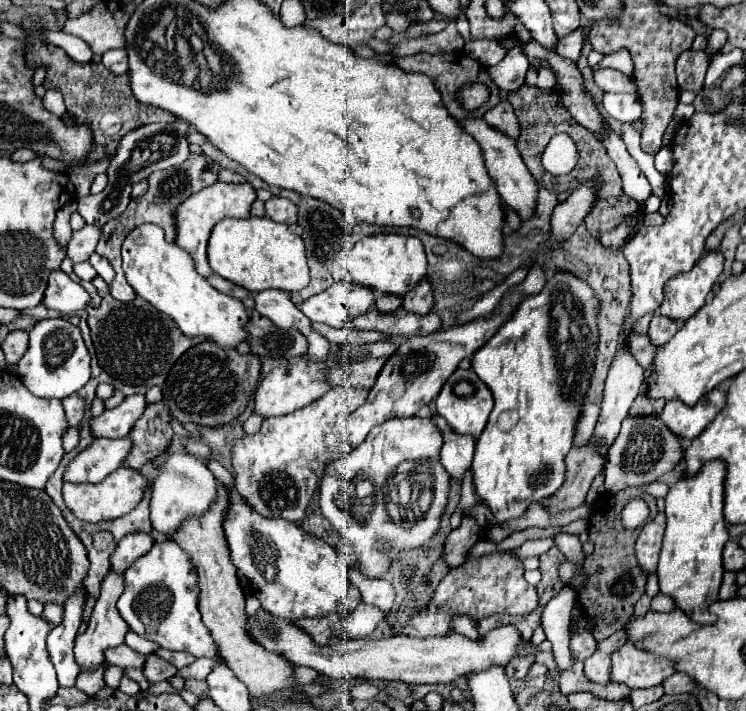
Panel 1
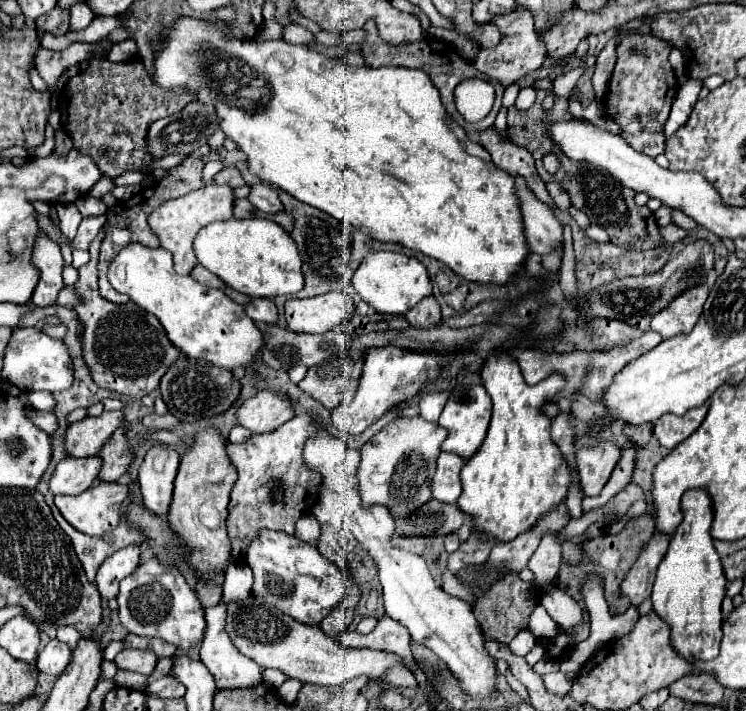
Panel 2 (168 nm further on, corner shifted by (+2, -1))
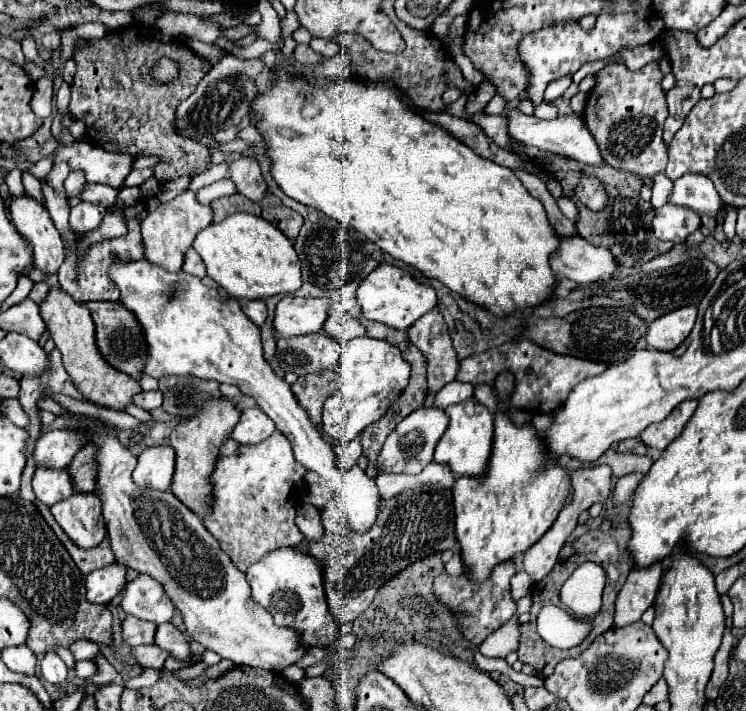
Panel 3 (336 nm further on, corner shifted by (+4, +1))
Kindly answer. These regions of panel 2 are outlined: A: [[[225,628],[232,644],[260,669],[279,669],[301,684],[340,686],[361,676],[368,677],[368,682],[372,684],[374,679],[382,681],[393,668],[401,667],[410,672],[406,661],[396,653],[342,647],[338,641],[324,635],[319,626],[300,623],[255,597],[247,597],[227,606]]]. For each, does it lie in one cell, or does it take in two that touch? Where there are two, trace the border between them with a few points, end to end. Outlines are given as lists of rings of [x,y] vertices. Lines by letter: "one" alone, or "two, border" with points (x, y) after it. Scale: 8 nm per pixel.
A: one

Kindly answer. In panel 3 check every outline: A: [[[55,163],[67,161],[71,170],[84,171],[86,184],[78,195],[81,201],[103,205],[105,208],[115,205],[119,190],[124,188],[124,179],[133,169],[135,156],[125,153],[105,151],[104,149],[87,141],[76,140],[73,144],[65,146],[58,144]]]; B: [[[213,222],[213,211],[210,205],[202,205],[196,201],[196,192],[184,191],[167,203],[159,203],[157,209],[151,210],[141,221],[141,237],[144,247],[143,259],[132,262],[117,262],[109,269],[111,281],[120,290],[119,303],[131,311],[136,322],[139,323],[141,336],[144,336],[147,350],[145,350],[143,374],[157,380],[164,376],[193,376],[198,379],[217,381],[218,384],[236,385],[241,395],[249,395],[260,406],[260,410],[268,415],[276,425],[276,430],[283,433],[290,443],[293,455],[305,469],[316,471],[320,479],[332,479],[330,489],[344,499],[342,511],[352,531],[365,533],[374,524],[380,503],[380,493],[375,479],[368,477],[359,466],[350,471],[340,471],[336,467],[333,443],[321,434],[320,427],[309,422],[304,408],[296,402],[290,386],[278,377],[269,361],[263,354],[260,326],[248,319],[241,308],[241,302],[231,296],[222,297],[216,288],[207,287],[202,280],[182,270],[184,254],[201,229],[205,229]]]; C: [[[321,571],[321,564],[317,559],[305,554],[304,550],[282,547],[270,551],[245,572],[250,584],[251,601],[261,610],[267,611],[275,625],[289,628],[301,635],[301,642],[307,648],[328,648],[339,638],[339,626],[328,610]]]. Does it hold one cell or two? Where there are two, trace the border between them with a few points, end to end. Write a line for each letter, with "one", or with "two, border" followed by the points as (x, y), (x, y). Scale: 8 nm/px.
A: two, border (86, 182), (105, 183), (118, 190)
B: two, border (143, 259), (145, 258), (153, 264), (158, 264), (171, 272), (181, 270)
C: one

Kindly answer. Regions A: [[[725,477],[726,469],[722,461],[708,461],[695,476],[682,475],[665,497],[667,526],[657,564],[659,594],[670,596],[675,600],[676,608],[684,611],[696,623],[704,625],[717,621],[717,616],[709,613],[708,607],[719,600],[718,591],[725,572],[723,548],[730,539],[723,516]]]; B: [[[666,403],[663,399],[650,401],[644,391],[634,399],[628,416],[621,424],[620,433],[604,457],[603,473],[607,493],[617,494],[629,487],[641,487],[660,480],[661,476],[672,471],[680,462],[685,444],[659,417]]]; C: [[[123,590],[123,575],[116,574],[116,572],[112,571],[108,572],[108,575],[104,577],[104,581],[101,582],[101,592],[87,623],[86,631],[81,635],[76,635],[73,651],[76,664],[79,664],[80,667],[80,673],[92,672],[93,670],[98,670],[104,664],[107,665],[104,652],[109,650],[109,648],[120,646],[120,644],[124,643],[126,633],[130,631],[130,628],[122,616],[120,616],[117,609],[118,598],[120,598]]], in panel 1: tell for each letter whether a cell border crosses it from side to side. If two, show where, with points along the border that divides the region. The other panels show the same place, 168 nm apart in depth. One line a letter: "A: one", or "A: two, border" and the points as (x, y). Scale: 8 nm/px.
A: one
B: two, border (628, 415), (655, 415), (658, 417)
C: one

